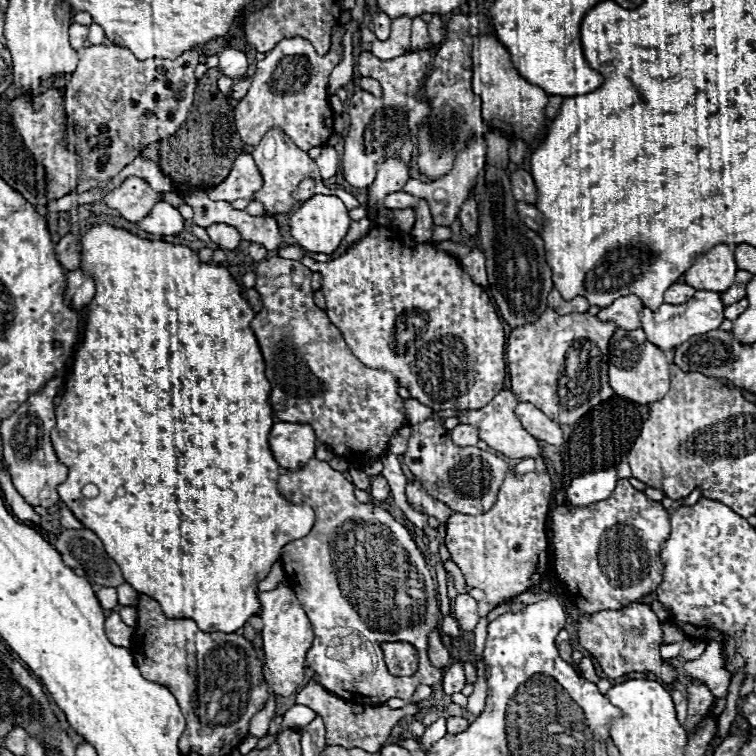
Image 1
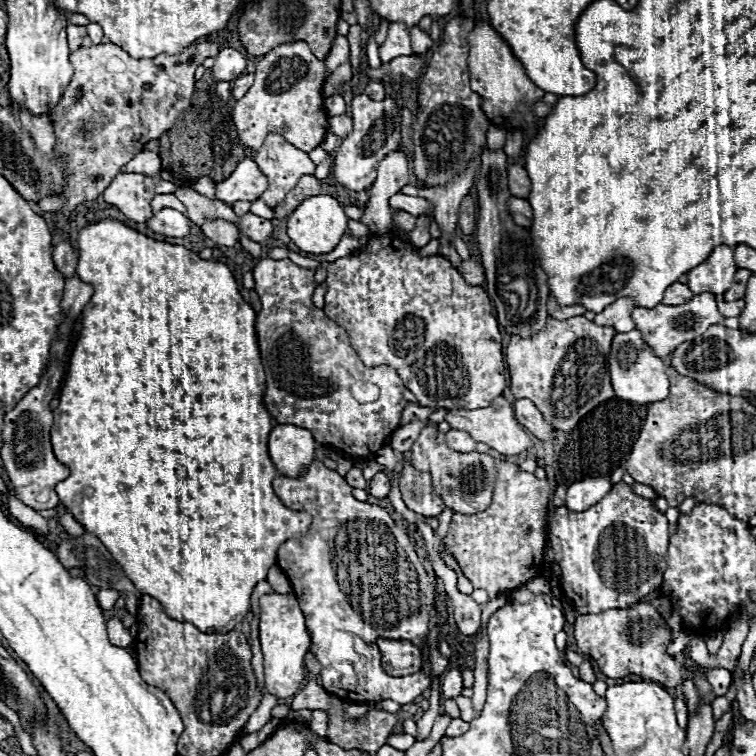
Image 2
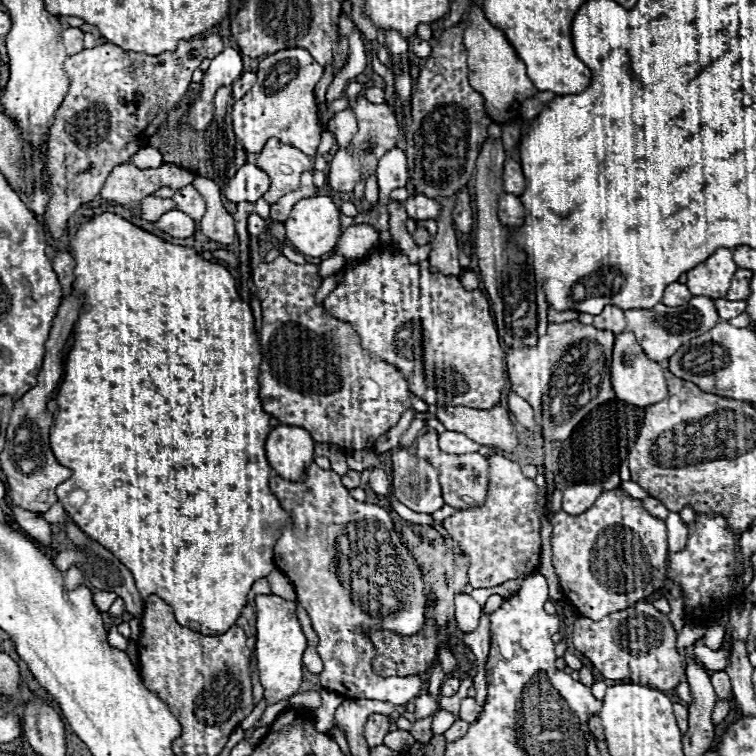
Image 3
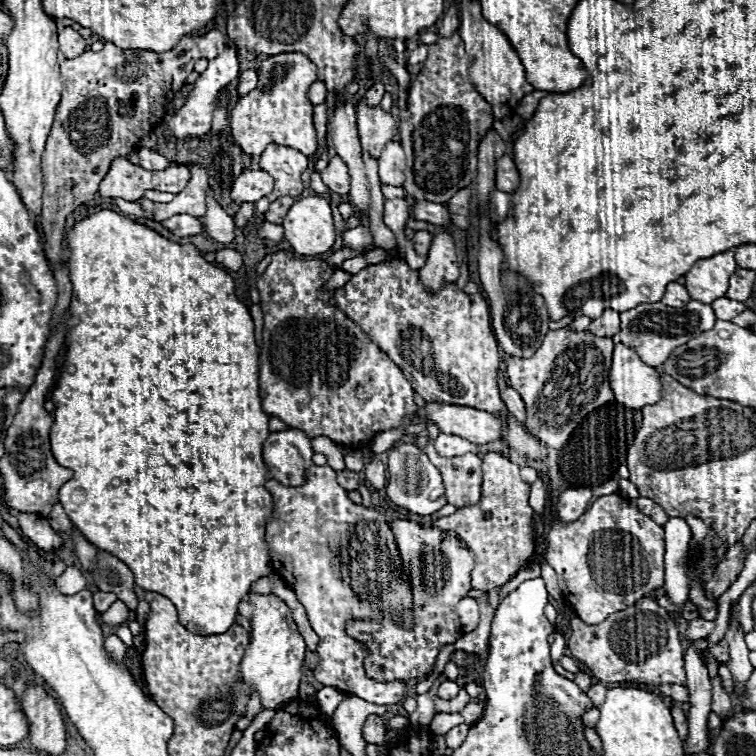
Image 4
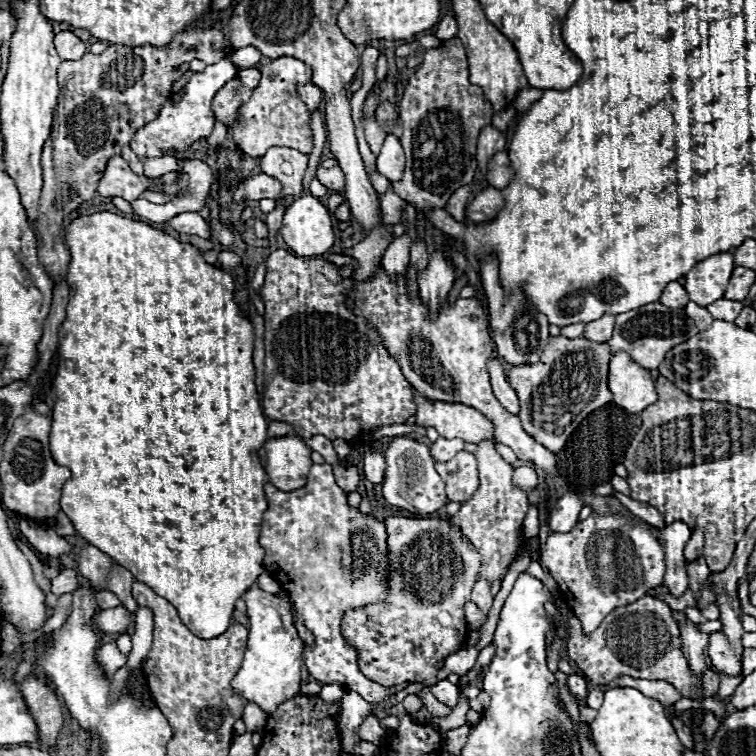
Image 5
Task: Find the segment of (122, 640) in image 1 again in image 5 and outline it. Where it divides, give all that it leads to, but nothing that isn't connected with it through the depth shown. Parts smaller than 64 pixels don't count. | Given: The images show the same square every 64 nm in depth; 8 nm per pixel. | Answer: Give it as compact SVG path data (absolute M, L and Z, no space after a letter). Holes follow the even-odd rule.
M114 640L108 642L108 644L104 644L104 646L98 650L98 664L104 668L104 672L106 672L110 678L112 678L112 674L114 674L118 668L122 668L122 666L126 664L126 660L128 660L128 656L118 650L118 646L116 646Z

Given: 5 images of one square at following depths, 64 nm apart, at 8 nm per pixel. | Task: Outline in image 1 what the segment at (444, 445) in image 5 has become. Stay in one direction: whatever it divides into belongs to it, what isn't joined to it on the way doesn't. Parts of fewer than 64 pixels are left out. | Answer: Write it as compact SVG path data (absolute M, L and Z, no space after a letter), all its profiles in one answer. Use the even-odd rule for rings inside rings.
M458 424L454 430L450 430L450 436L454 444L458 446L476 446L478 442L478 428L470 424Z

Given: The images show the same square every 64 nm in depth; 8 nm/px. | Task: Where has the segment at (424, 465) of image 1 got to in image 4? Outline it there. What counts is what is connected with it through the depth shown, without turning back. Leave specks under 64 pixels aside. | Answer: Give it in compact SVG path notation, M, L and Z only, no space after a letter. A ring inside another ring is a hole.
M432 440L422 446L422 452L440 470L448 504L462 508L478 502L482 496L482 460L476 454L466 454L466 458L442 458L436 454Z

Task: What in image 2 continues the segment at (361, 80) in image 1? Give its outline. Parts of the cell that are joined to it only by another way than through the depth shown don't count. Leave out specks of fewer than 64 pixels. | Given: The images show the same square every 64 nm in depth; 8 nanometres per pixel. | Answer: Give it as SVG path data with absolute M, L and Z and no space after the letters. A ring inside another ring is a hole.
M368 82L366 84L366 88L364 88L364 92L372 98L372 100L384 100L386 98L386 92L384 92L384 86L380 84L380 82Z

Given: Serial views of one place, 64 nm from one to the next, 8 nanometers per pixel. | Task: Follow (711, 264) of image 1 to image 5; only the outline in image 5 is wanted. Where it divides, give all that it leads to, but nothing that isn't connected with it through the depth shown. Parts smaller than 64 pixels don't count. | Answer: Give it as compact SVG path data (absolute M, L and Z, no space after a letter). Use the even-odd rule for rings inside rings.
M716 254L702 262L698 262L688 274L686 274L686 292L692 302L700 306L708 306L710 302L716 302L724 296L730 270L734 270L734 254Z

